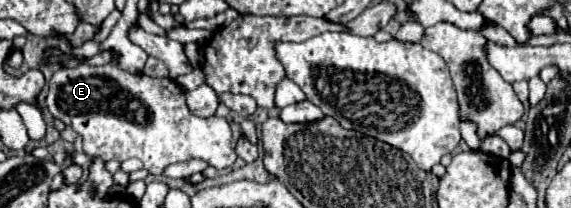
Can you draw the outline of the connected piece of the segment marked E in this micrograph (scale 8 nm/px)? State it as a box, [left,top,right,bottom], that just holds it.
[46,64,236,176]

